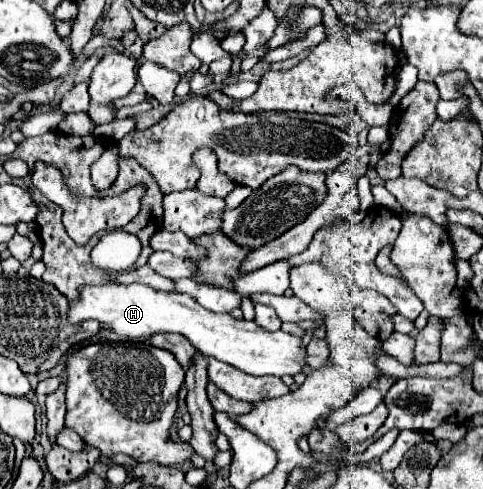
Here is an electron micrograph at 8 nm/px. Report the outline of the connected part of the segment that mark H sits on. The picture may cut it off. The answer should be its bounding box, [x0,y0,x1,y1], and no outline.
[69,285,307,375]

